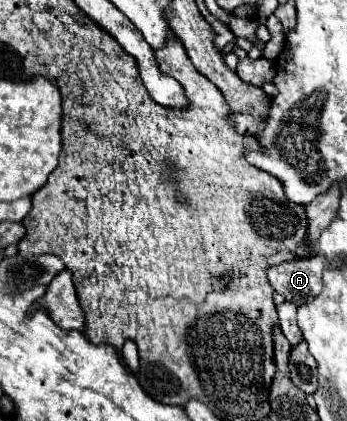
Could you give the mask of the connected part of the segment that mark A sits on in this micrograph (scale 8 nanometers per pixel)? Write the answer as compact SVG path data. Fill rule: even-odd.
M314 256L308 260L296 258L270 268L268 280L272 288L282 294L288 302L302 306L320 294L322 272L326 268L330 268L330 262L324 256Z

